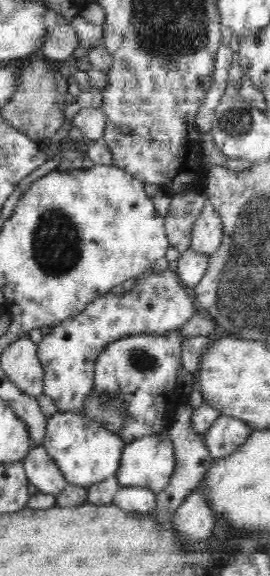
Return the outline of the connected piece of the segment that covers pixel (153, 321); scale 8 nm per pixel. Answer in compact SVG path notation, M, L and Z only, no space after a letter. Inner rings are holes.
M144 271L142 281L124 297L114 297L112 293L102 293L85 306L86 311L80 315L74 314L72 319L64 319L52 327L45 329L40 343L36 344L38 360L44 370L44 395L50 397L59 411L68 412L83 408L88 401L88 393L93 392L95 384L95 361L96 356L108 343L122 339L130 335L167 335L170 331L176 331L194 316L195 302L184 291L182 281L176 277L174 271L162 271L162 273L148 273Z

